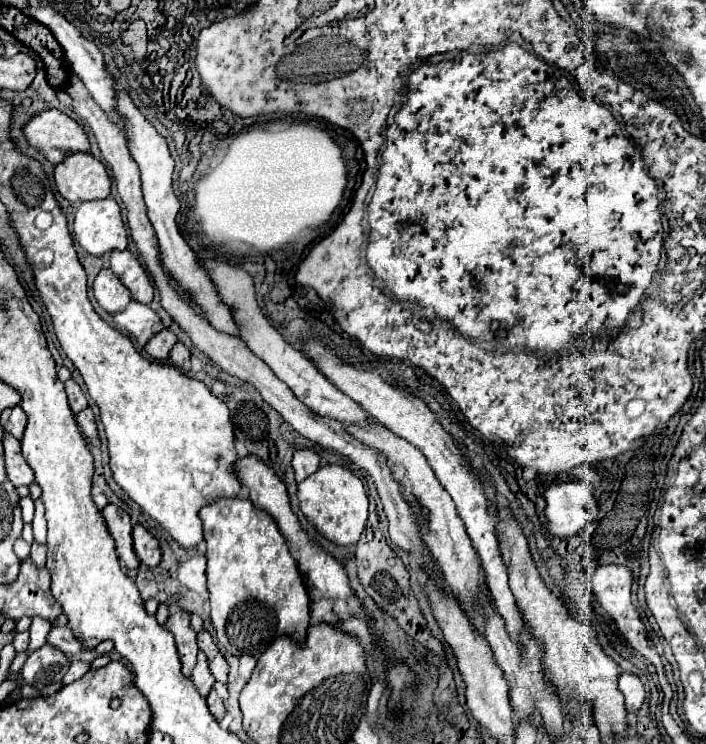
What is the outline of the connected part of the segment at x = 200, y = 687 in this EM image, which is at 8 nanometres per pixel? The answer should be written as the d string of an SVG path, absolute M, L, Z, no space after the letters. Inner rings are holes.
M199 651L199 655L197 655L197 665L195 665L195 669L193 669L191 681L193 681L193 685L197 687L197 691L199 691L201 697L207 697L209 689L211 689L213 683L215 683L213 675L211 675L211 671L209 671L209 665L207 665L207 657L205 657L203 651Z

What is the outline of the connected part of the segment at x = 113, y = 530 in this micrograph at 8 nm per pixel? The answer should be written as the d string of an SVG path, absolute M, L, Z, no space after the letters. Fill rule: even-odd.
M111 503L101 513L105 517L109 533L113 535L113 539L117 543L117 553L119 553L121 565L125 569L139 569L141 561L133 551L133 537L131 537L133 525L131 525L129 515L125 511L121 511L117 505L111 505Z

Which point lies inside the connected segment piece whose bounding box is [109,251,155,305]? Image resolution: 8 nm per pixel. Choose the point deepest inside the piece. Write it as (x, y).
(132, 274)

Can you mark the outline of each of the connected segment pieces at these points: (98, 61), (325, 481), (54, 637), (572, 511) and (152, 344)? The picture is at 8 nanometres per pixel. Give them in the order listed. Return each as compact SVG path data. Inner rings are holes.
M27 7L27 15L29 17L33 17L35 21L39 21L41 25L45 25L53 35L55 35L55 39L57 39L57 43L61 45L61 49L63 49L63 53L65 53L65 57L73 63L73 69L75 69L75 73L81 77L81 81L85 83L85 87L89 89L89 93L95 97L95 101L97 101L97 105L107 113L107 117L111 117L111 121L113 123L121 123L121 117L115 113L115 95L113 95L113 77L103 69L103 55L101 55L101 51L95 47L95 43L91 43L91 41L87 41L79 31L77 31L77 27L71 23L71 21L67 21L57 9L53 9L53 7Z
M325 465L317 469L313 475L309 475L305 481L299 483L297 499L305 519L327 541L335 545L355 545L359 541L359 535L363 533L367 521L369 499L363 481L355 477L349 469L339 465Z
M63 625L63 627L51 627L49 635L47 635L47 643L53 645L55 649L61 649L67 657L73 657L73 655L81 652L85 647L79 643L74 637L69 625Z
M583 481L553 483L545 491L545 517L549 531L557 537L571 537L597 515L597 501Z
M163 329L163 331L159 331L155 337L151 337L151 341L147 341L145 351L147 351L153 359L157 359L157 361L165 361L165 359L169 357L169 351L171 351L171 347L173 347L175 343L177 343L175 333L169 331L169 329Z

